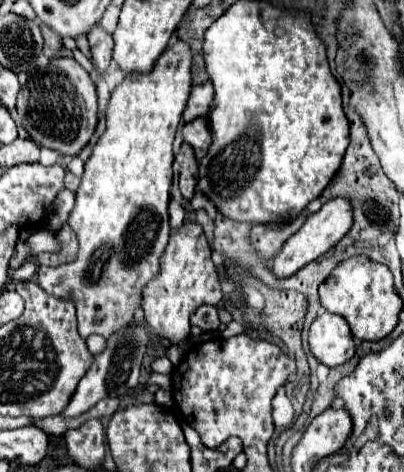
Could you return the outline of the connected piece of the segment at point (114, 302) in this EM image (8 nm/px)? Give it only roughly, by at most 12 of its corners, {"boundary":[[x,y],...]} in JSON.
{"boundary":[[191,48],[111,92],[69,226],[37,284],[79,334],[133,322],[171,234]]}

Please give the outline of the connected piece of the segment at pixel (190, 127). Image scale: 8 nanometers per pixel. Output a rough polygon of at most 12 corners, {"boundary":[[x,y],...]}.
{"boundary":[[195,118],[181,128],[183,142],[201,160],[211,146],[207,118]]}

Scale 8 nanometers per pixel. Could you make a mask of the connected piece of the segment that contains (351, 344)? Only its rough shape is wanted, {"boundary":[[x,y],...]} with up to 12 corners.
{"boundary":[[319,314],[311,324],[313,356],[335,368],[355,356],[345,318]]}

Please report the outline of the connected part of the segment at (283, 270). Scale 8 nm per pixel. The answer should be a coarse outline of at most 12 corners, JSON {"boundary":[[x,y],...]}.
{"boundary":[[333,198],[273,258],[279,278],[331,250],[353,226],[347,198]]}

